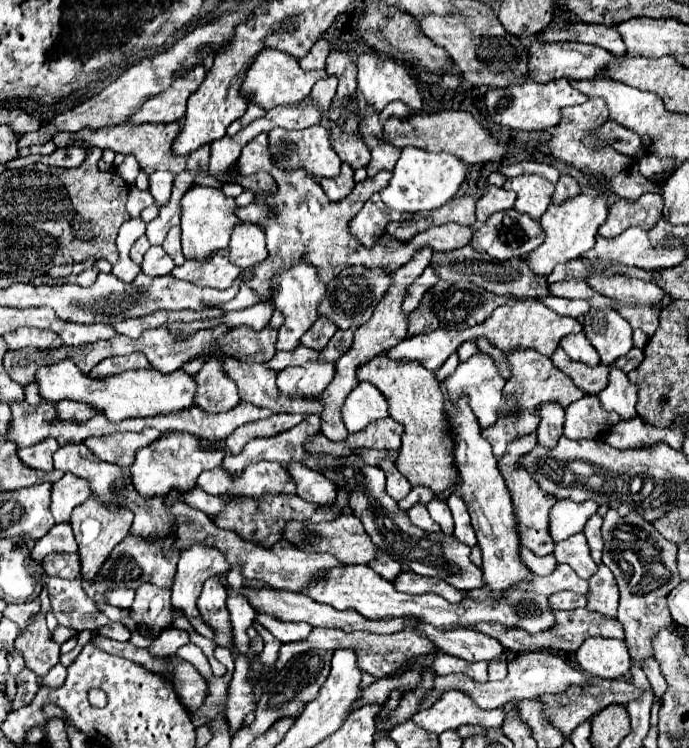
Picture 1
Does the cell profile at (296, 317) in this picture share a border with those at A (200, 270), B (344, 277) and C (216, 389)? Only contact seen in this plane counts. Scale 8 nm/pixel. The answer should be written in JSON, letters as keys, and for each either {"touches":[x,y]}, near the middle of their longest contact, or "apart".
{"A":"apart","B":{"touches":[321,299]},"C":"apart"}

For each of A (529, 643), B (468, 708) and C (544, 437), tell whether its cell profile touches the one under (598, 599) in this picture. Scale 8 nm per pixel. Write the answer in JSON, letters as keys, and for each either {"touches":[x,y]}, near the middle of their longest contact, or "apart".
{"A":{"touches":[599,612]},"B":"apart","C":"apart"}

